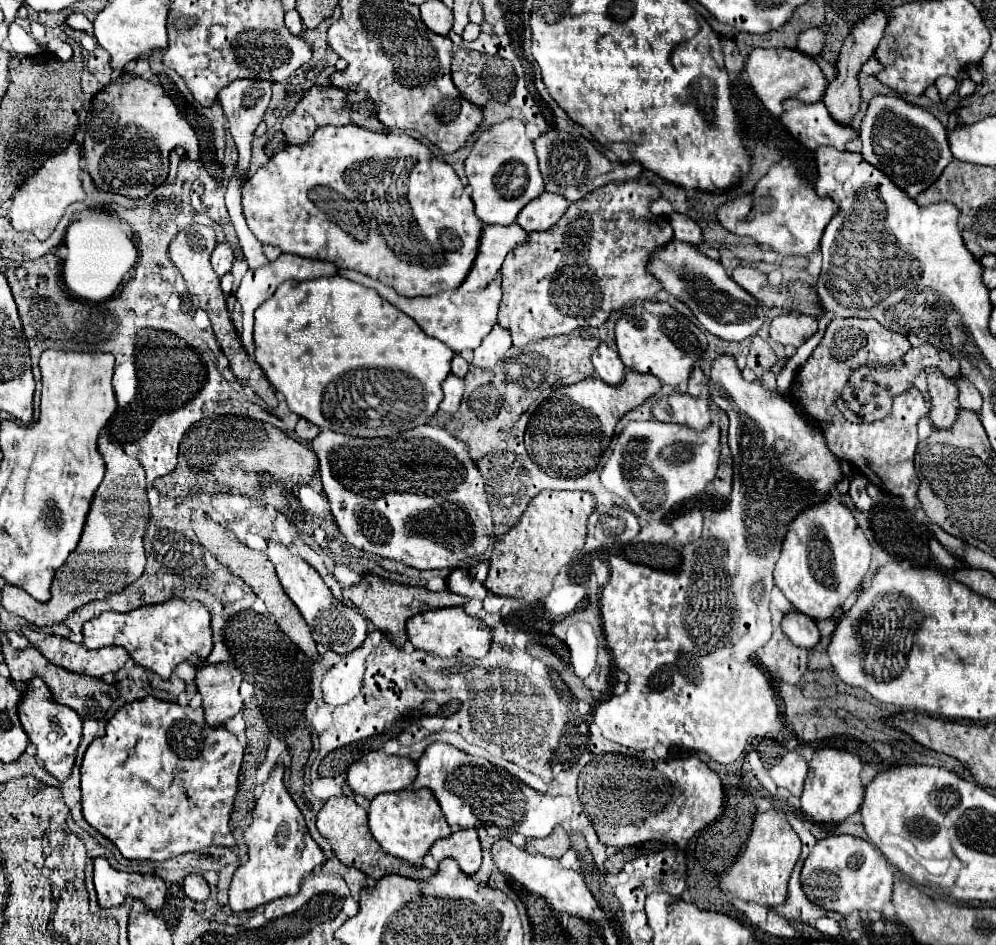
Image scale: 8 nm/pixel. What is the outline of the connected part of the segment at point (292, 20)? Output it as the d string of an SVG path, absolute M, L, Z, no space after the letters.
M289 10L285 14L285 26L293 32L293 34L301 34L303 32L303 22L301 22L301 16L297 10Z

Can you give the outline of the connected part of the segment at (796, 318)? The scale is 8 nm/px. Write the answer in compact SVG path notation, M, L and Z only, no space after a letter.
M781 314L771 322L771 338L783 346L799 348L817 332L817 320L803 314Z

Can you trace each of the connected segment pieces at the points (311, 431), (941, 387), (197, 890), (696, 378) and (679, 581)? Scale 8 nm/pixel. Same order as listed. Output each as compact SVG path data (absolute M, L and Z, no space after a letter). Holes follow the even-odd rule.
M299 418L297 426L295 426L295 434L297 434L299 438L303 438L303 440L313 440L319 432L321 432L321 430L315 428L315 424L311 424L311 422L303 420L303 418Z
M931 372L929 378L929 392L933 400L933 410L931 410L931 422L935 428L951 428L955 422L959 402L957 402L957 386L953 378L947 378L939 372Z
M189 874L185 878L183 888L185 888L185 894L195 902L203 902L209 898L209 884L201 874Z
M695 366L693 372L691 372L691 376L689 376L689 388L687 388L687 392L693 394L693 396L699 396L705 390L705 384L707 384L705 374L701 372L699 366Z
M719 354L715 358L715 362L711 364L711 374L709 374L709 398L729 416L729 448L733 454L733 490L731 496L727 500L727 506L723 510L711 512L711 516L705 518L705 526L703 526L703 534L699 540L687 544L681 550L681 566L679 570L657 570L651 566L643 566L643 564L633 564L625 558L619 556L609 556L609 568L611 568L611 576L609 582L601 588L601 596L599 596L599 612L601 612L601 622L603 622L603 632L607 638L607 646L611 650L611 658L613 658L613 666L617 670L623 670L629 674L629 682L627 682L627 690L621 696L611 696L609 700L603 702L603 706L599 706L593 714L595 724L601 728L603 736L617 736L617 744L629 746L637 752L651 752L655 758L667 758L671 748L681 748L681 750L691 750L691 752L703 752L707 754L711 760L719 762L719 764L733 764L747 748L747 742L751 736L765 736L765 734L777 734L783 726L781 718L779 718L779 708L775 702L775 690L773 694L767 694L767 688L773 688L769 682L769 676L764 665L757 659L759 647L763 647L771 638L773 626L771 626L771 612L769 612L769 596L771 596L771 588L773 588L773 566L779 558L781 552L781 542L783 536L787 532L787 524L789 520L795 518L795 514L799 514L807 504L813 504L817 500L823 500L829 492L829 488L833 484L837 484L841 480L841 468L839 462L835 458L835 454L827 448L825 444L825 436L819 428L811 426L811 422L797 410L797 406L785 398L779 392L769 392L759 380L747 382L741 376L741 370L735 362L735 358L731 354ZM775 440L787 440L793 448L791 454L787 456L775 456L773 454L773 444ZM764 670L768 678L765 676L757 676L757 672Z

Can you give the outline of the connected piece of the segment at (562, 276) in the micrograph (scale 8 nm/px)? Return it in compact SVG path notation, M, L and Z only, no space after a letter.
M639 178L639 180L625 180L625 182L619 182L619 184L607 184L603 188L597 188L595 192L589 192L583 200L579 200L575 204L575 210L573 214L563 214L563 218L559 220L559 224L551 226L549 230L541 230L541 232L531 232L529 234L529 244L525 246L519 246L515 252L511 252L511 256L507 256L507 260L503 262L503 268L501 268L501 274L503 274L503 298L501 298L501 310L499 310L499 324L503 324L511 336L513 336L513 344L515 346L525 346L529 342L537 342L537 340L543 340L543 338L549 338L549 336L559 336L559 334L567 334L579 326L601 326L613 310L619 310L623 304L631 302L631 300L641 300L641 298L651 298L655 296L657 292L663 290L661 282L651 274L647 272L647 260L651 260L651 254L663 246L669 244L669 240L673 238L673 232L671 232L671 226L667 224L667 220L659 218L659 216L653 216L649 212L649 198L659 198L659 190L655 186L651 186L645 178Z

